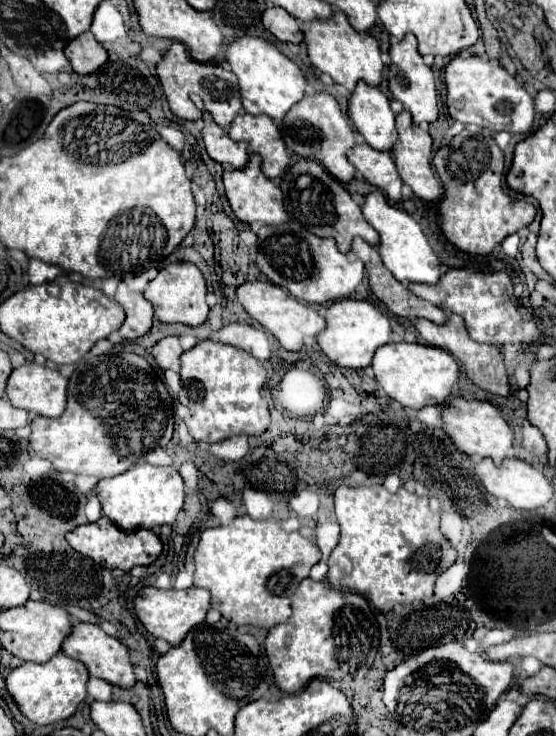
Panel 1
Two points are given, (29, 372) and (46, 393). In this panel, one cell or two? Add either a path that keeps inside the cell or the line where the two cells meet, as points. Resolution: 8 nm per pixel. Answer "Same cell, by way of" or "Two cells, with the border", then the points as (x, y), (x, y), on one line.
Same cell, by way of (39, 382)

